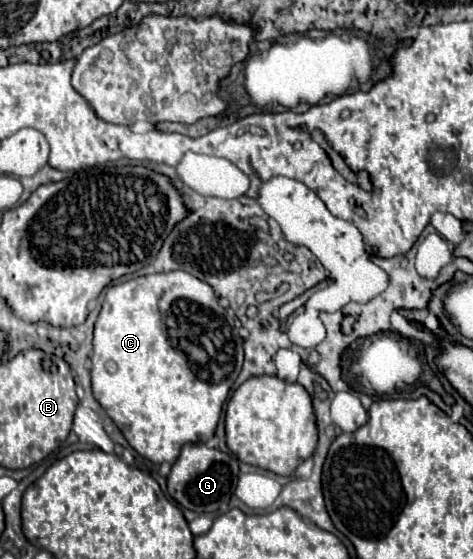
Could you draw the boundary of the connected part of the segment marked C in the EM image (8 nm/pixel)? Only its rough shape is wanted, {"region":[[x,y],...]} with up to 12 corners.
{"region":[[188,272],[108,288],[94,398],[174,464],[242,368],[236,316]]}

